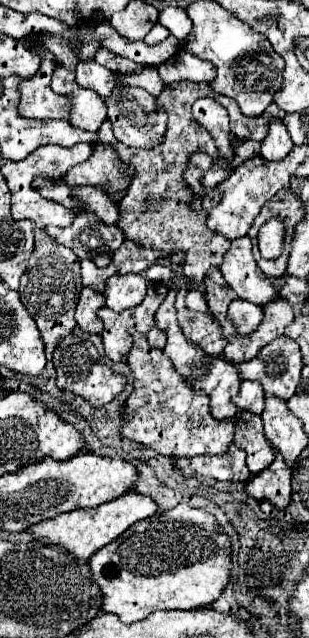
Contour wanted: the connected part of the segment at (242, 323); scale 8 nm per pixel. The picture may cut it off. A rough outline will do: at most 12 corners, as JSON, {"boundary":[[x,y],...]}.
{"boundary":[[236,298],[228,308],[240,338],[264,320],[264,308]]}

